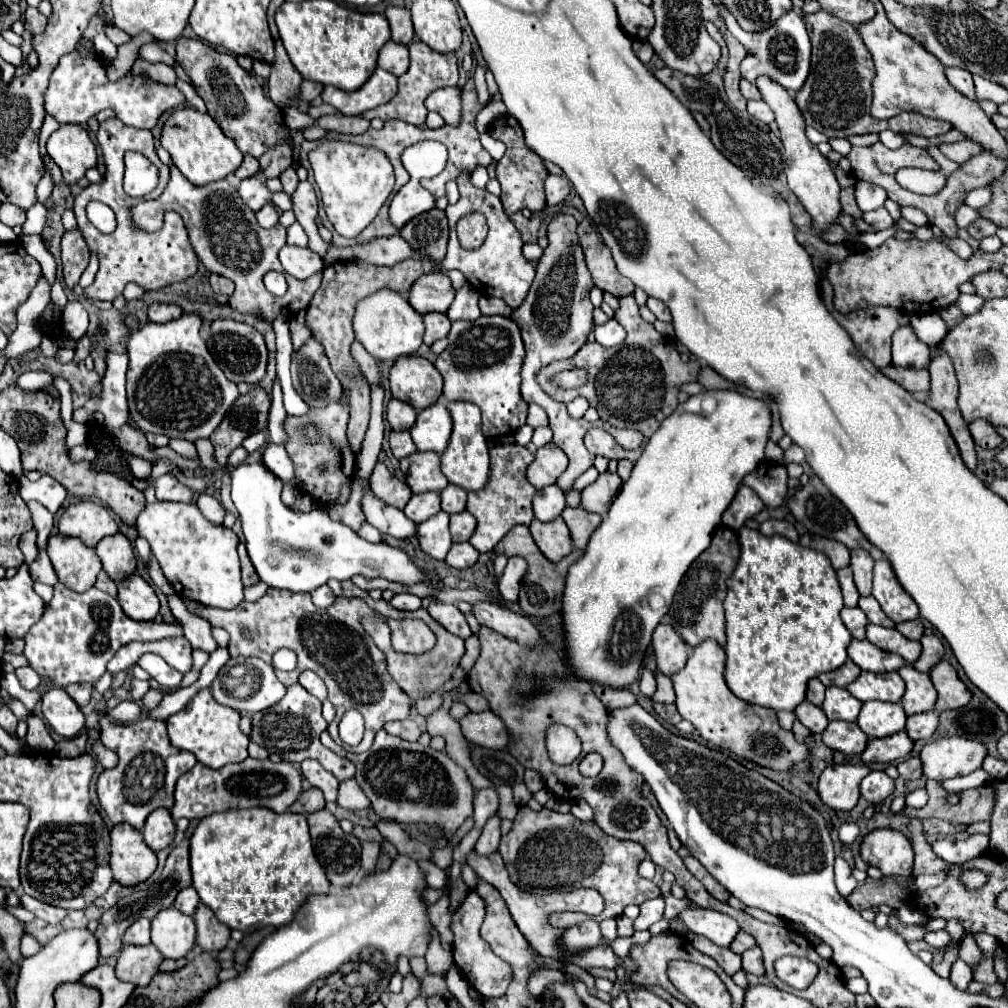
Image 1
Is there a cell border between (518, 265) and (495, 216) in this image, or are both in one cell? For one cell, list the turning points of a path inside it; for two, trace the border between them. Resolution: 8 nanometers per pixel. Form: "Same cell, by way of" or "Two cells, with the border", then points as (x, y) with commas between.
Same cell, by way of (506, 241)

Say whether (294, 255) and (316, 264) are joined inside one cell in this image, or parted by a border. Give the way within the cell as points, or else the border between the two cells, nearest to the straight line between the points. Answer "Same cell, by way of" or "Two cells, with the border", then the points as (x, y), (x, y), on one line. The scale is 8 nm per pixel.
Same cell, by way of (305, 264)

